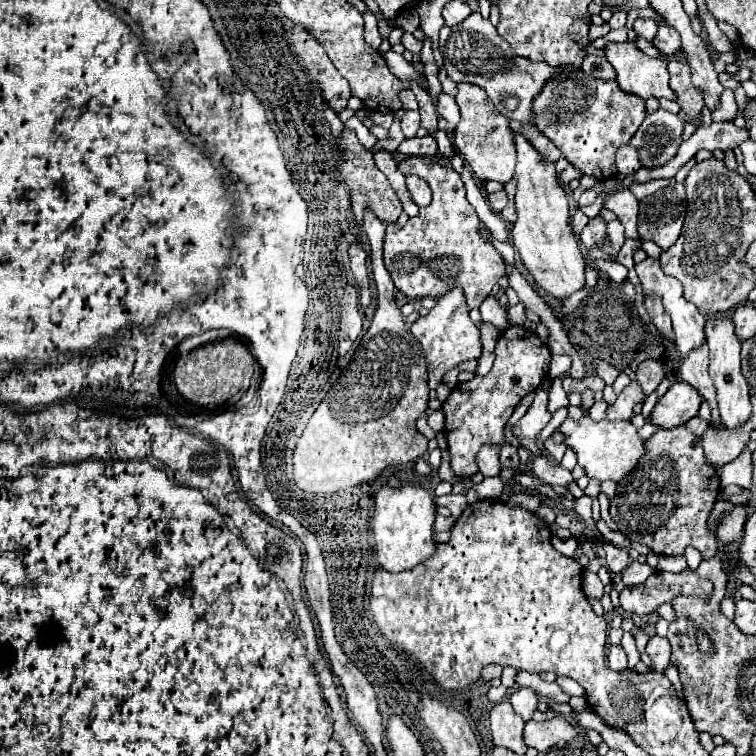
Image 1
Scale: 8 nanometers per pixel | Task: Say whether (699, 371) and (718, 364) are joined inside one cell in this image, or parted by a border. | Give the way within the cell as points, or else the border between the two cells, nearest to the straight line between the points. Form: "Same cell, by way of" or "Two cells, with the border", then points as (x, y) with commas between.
Two cells, with the border (705, 343), (708, 346), (709, 376), (712, 378), (714, 389), (716, 389), (718, 413), (720, 413), (720, 419), (725, 428)

